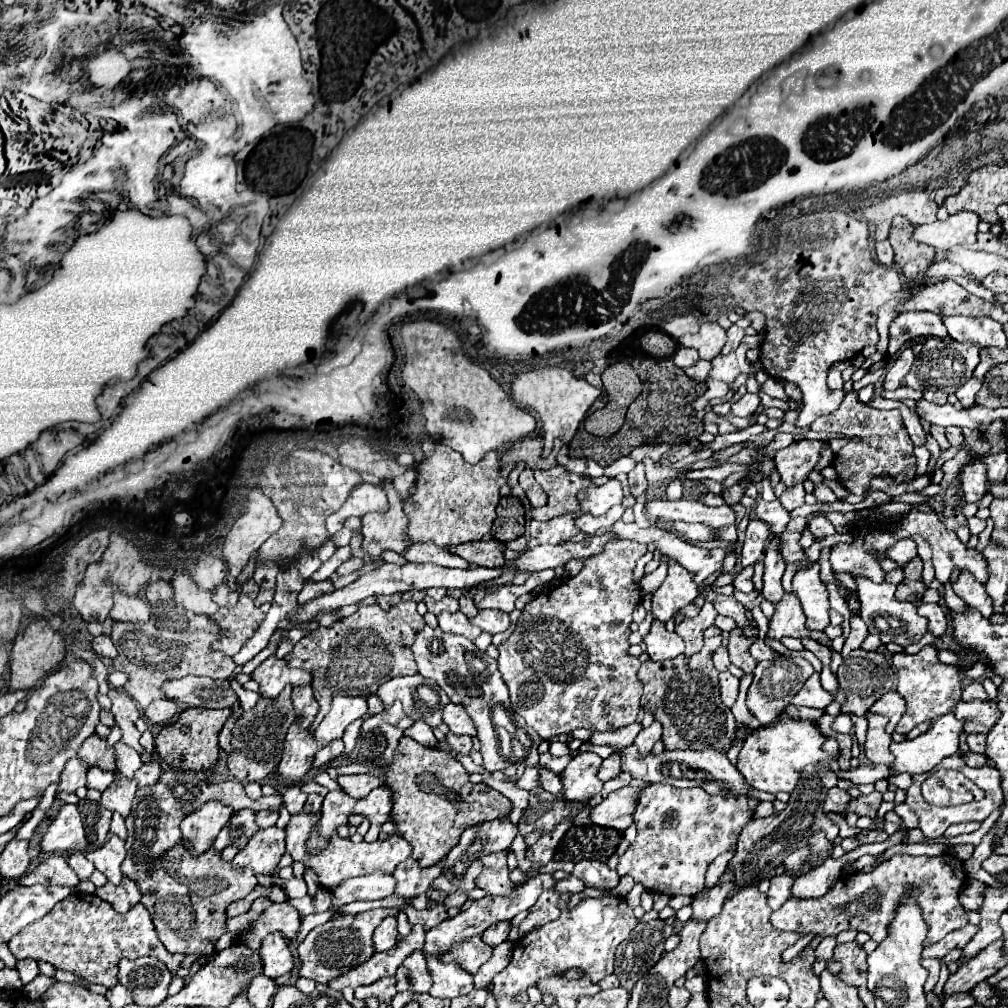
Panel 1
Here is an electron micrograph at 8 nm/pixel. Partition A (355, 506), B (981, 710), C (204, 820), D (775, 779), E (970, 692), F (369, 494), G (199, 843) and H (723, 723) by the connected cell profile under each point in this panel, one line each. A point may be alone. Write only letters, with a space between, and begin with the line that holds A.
A F
B
C G
D
E
H

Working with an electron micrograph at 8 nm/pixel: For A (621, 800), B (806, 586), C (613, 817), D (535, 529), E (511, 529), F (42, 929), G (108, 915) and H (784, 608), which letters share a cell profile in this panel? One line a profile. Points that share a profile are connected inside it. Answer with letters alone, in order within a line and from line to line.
A C
B
D
E
F G
H

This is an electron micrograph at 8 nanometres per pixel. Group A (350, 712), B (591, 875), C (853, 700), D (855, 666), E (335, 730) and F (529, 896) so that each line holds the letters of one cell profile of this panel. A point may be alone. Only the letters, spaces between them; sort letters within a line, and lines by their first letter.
A E
B
C D
F

